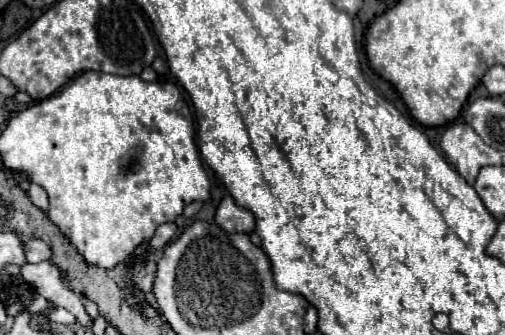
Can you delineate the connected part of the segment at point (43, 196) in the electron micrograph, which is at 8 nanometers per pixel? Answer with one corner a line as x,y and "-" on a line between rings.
29,183
29,197
31,197
31,201
33,201
39,209
47,211
49,201
47,201
47,193
45,193
45,189
43,189
41,185
37,185
37,183

